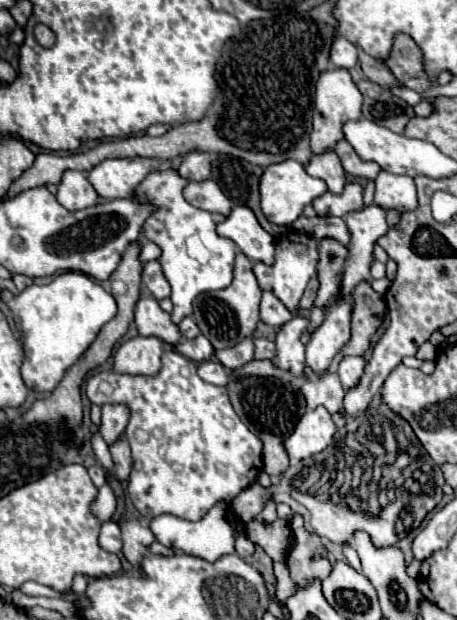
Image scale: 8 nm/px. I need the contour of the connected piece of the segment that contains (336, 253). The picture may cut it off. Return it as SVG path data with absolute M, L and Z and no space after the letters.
M334 239L320 241L320 267L318 267L320 289L316 305L330 303L330 299L334 299L334 291L338 291L338 275L342 273L342 267L346 263L346 255L348 249L342 243Z

